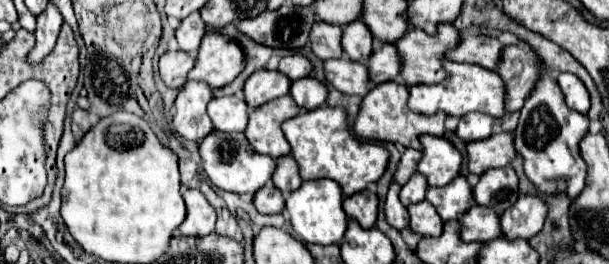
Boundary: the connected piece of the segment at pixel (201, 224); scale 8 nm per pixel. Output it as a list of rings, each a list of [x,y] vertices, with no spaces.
[[[184,189],[182,193],[186,201],[186,219],[178,227],[180,235],[192,235],[192,237],[204,237],[214,231],[216,223],[216,211],[214,207],[204,199],[204,195],[196,189]]]

